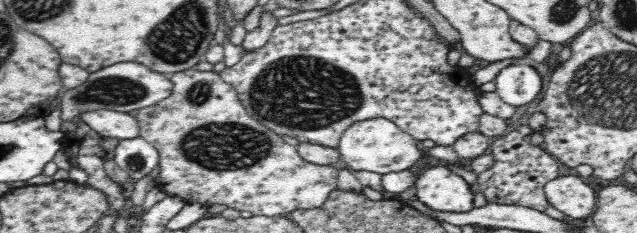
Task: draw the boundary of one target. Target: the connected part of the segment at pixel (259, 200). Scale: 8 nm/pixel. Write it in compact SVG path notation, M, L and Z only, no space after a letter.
M194 68L183 70L182 72L167 74L173 88L171 94L157 102L157 104L142 108L137 112L136 119L140 128L140 137L149 141L158 150L159 153L159 177L156 182L168 195L180 197L186 204L199 203L205 206L213 204L225 205L235 210L247 210L255 216L277 217L280 215L287 216L295 210L317 210L329 200L329 193L338 188L338 165L325 165L313 164L301 158L296 146L285 143L276 132L273 132L267 126L263 126L259 121L256 121L252 116L248 115L246 108L238 97L238 92L233 86L225 82L219 73L202 72Z

